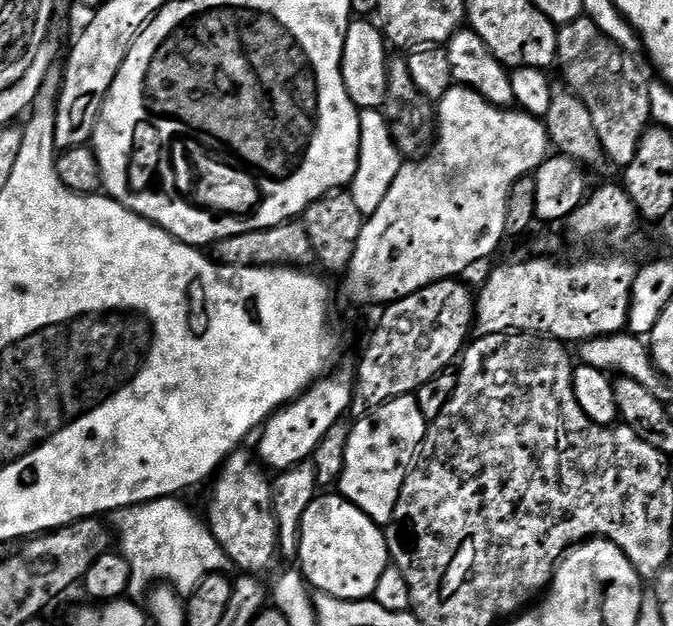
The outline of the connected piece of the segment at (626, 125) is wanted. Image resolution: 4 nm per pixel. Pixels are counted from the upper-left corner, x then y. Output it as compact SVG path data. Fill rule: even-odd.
M581 18L563 25L557 31L558 38L558 68L564 71L564 80L567 87L590 110L590 118L594 118L594 130L598 130L598 138L604 147L604 155L609 161L617 164L617 169L623 170L630 162L634 162L634 154L638 154L638 146L642 142L645 132L653 123L650 110L649 77L644 77L640 64L635 55L621 50L619 46L598 26L587 18Z

